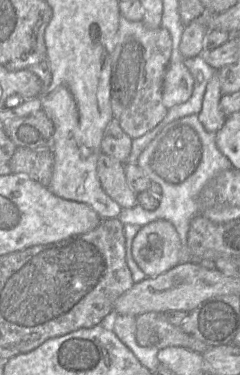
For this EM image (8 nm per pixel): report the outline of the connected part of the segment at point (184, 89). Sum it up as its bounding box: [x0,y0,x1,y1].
[162,62,193,109]

